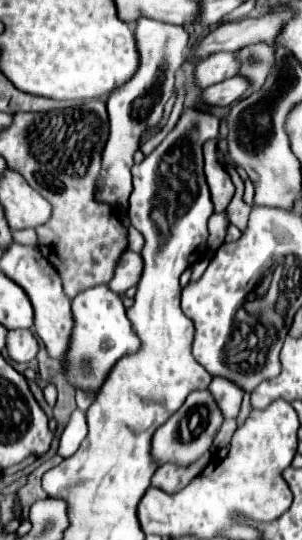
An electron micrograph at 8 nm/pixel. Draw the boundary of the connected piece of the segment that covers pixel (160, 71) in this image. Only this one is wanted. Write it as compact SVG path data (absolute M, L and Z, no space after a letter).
M141 18L135 28L135 42L139 54L137 72L129 82L115 88L107 100L109 140L101 154L101 172L95 184L97 200L107 202L117 210L127 210L127 200L133 192L131 166L133 154L139 148L139 138L145 130L157 126L157 122L163 118L163 106L171 98L171 92L175 88L175 76L185 62L187 32L177 24Z

